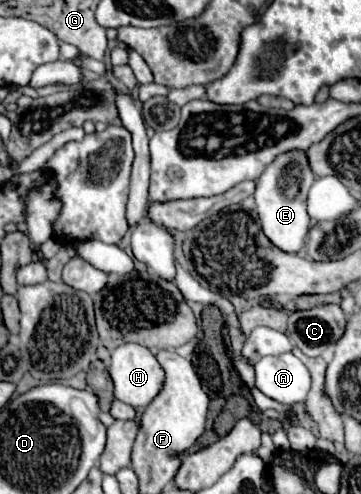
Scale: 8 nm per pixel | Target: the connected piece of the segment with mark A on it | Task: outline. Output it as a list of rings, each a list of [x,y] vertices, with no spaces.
[[[291,352],[279,356],[263,356],[255,362],[255,382],[257,388],[277,400],[279,404],[299,404],[305,402],[311,376],[303,362]]]

